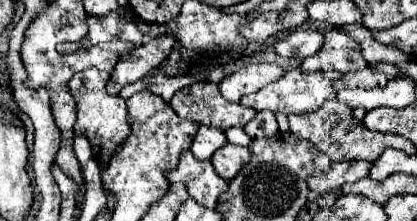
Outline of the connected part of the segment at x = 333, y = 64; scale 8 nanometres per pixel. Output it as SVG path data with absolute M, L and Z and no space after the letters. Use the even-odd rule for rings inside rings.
M341 27L329 28L325 33L325 42L321 50L309 58L303 60L301 70L303 72L315 72L315 70L329 70L329 72L355 72L367 66L367 62L361 56L359 44L345 34Z

